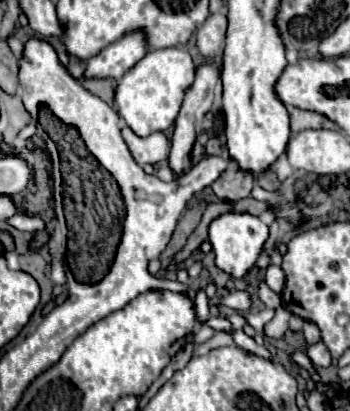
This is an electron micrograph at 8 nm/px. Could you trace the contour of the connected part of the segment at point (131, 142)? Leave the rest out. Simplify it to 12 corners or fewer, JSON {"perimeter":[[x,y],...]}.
{"perimeter":[[130,127],[122,137],[138,165],[168,157],[164,133],[138,137]]}

